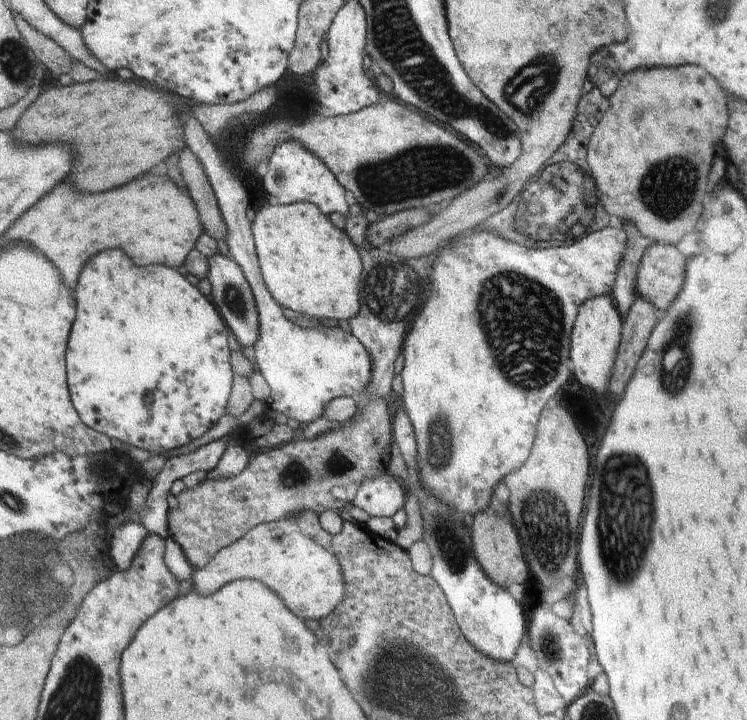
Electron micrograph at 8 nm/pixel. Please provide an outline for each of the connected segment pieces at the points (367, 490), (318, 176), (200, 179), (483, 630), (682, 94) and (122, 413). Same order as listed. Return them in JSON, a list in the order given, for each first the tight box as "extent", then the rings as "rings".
[{"extent":[354,473,405,518],"rings":[[[382,473],[380,477],[364,480],[354,506],[363,509],[371,517],[391,518],[404,510],[405,492],[393,475]]]},{"extent":[263,139,373,247],"rings":[[[295,139],[287,140],[274,149],[269,159],[269,168],[263,177],[263,185],[266,192],[278,198],[281,205],[290,205],[296,202],[316,204],[326,215],[339,212],[345,216],[343,230],[357,246],[373,247],[368,241],[368,228],[365,215],[358,217],[349,215],[349,205],[352,201],[349,190],[337,180],[333,171],[304,144]]]},{"extent":[178,146,228,240],"rings":[[[187,146],[179,152],[178,166],[185,182],[185,188],[196,202],[205,230],[213,238],[225,240],[228,228],[217,195],[203,163],[191,147]]]},{"extent":[420,484,525,662],"rings":[[[421,484],[421,487],[427,497],[420,504],[424,516],[424,541],[434,556],[432,575],[444,589],[465,640],[491,660],[511,662],[525,634],[525,620],[519,604],[505,589],[493,584],[476,563],[471,536],[463,524],[464,514],[457,512],[436,493],[431,493],[427,485]]]},{"extent":[586,65,730,245],"rings":[[[681,65],[678,67],[636,68],[622,74],[616,89],[607,98],[609,108],[594,126],[592,135],[586,146],[586,161],[594,186],[598,190],[598,202],[614,222],[631,223],[644,237],[656,240],[657,243],[675,245],[685,234],[695,232],[701,220],[703,202],[707,198],[707,174],[711,168],[711,160],[715,156],[714,145],[720,143],[728,121],[726,104],[730,97],[725,94],[718,82],[700,66]]]},{"extent":[66,250,235,455],"rings":[[[109,250],[95,256],[81,274],[77,283],[76,297],[76,322],[68,342],[66,361],[68,364],[68,383],[71,388],[72,401],[80,413],[81,420],[97,432],[109,438],[117,438],[123,443],[132,444],[137,448],[147,450],[151,455],[161,452],[171,452],[175,448],[187,446],[189,442],[207,434],[225,414],[228,414],[228,402],[232,395],[232,386],[235,372],[231,368],[231,346],[229,328],[223,322],[219,308],[209,296],[203,296],[199,290],[176,269],[168,266],[148,266],[139,268],[131,262],[131,258],[121,250]]]}]

